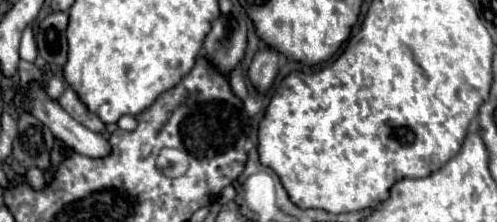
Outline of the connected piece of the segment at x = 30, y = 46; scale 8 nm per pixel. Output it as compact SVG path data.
M27 25L23 31L23 39L21 39L21 49L19 49L21 59L25 61L35 61L37 55L37 47L35 47L35 39L33 39L33 27Z

